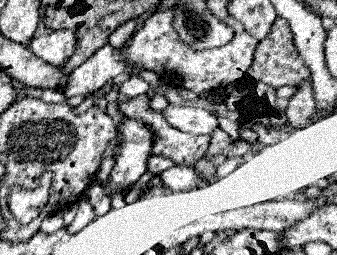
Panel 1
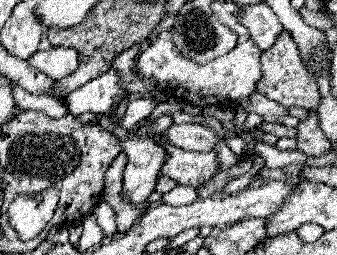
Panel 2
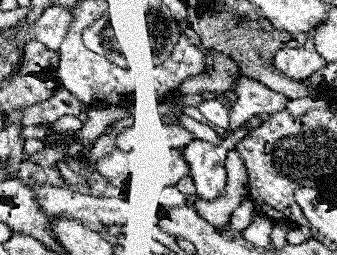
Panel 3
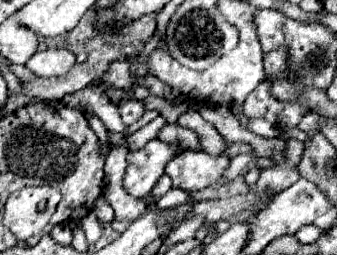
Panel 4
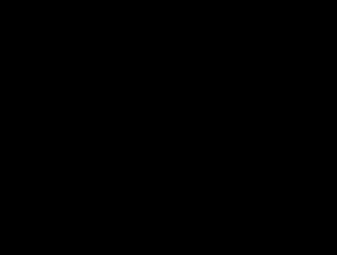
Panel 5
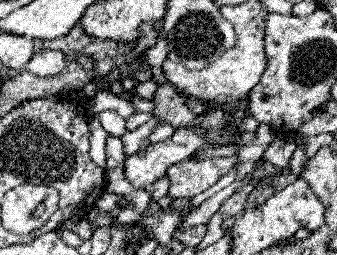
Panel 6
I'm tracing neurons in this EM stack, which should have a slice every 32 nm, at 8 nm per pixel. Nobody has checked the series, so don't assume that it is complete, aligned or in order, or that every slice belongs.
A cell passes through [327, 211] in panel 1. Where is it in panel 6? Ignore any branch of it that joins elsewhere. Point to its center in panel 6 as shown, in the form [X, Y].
[297, 207]

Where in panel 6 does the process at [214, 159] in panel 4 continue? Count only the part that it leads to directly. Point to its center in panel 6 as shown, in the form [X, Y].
[192, 176]

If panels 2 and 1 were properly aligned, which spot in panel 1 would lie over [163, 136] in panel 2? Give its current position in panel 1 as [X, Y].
[156, 117]

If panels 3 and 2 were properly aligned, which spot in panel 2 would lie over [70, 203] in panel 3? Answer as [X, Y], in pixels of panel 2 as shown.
[245, 203]

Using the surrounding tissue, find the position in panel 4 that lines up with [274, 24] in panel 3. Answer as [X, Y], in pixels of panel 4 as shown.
[76, 24]

